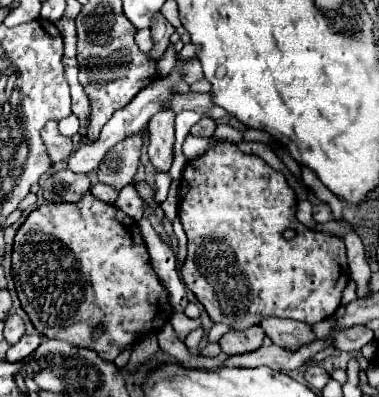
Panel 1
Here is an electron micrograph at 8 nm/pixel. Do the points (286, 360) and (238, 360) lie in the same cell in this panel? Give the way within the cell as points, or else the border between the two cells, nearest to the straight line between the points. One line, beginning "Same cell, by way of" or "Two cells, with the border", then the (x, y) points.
Same cell, by way of (262, 359)

